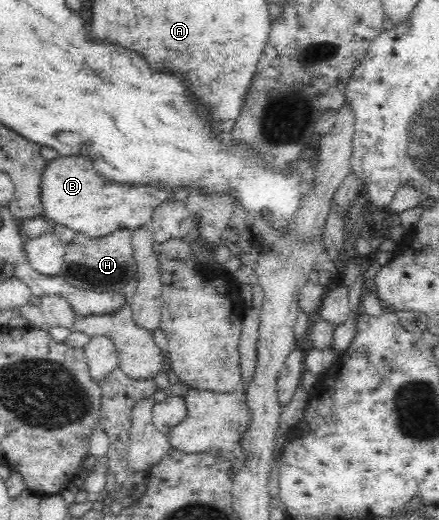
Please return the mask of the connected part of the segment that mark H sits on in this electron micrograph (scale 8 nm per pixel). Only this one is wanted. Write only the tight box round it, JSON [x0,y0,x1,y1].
[60,227,138,293]

